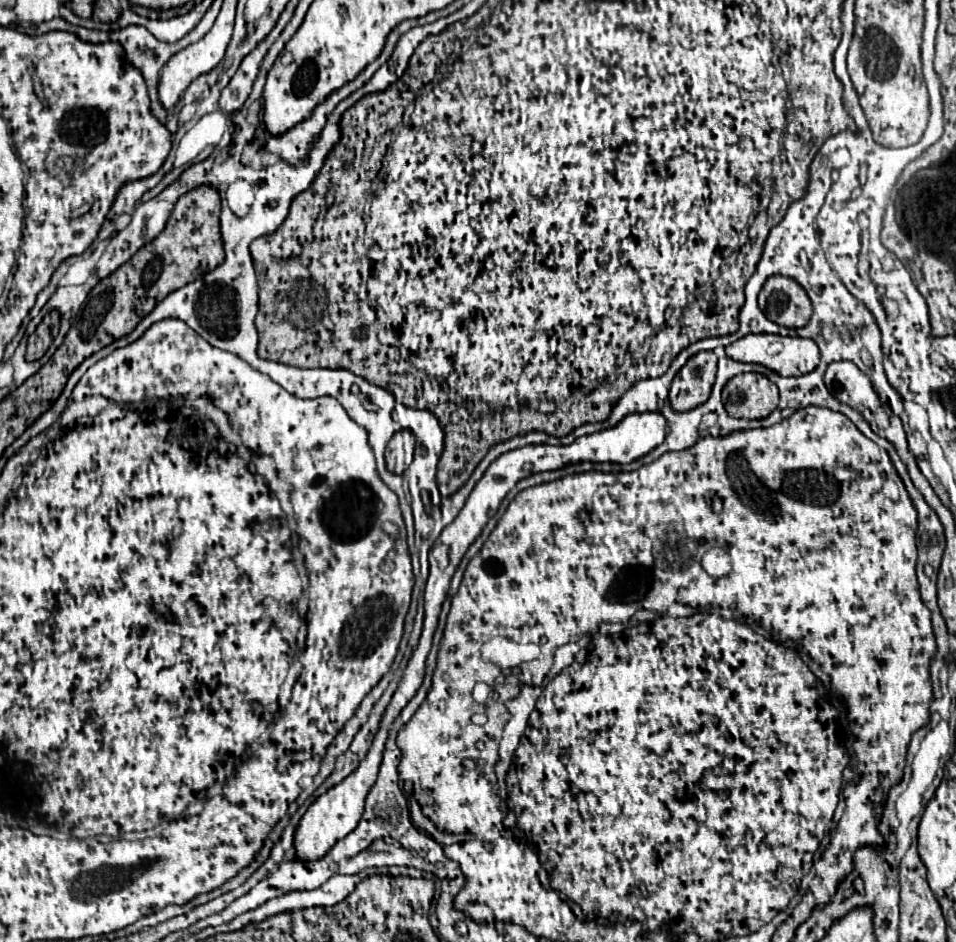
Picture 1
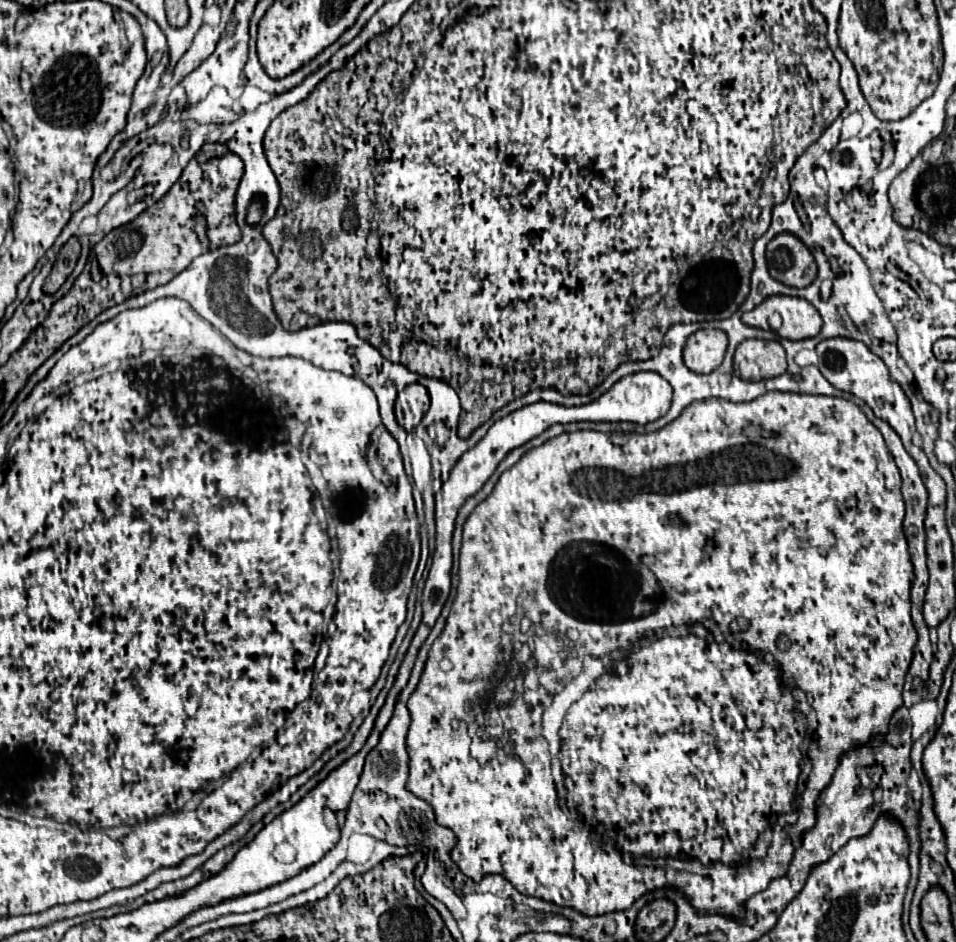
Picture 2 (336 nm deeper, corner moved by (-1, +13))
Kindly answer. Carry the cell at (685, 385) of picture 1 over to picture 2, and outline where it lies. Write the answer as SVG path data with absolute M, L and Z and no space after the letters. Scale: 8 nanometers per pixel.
M698 330L684 346L684 364L698 374L708 374L722 364L728 336L724 330Z

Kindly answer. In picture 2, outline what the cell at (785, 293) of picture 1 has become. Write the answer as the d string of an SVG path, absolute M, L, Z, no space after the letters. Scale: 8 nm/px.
M782 232L780 236L774 236L770 240L766 248L766 258L772 278L788 286L804 288L816 278L814 256L804 246L804 242L790 232Z

